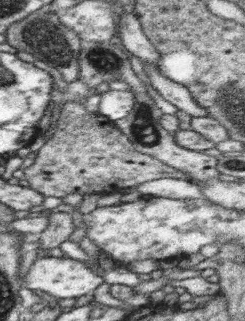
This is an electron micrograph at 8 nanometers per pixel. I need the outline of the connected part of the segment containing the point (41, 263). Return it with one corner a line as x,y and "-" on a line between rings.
67,255
39,257
21,282
33,293
48,293
58,300
81,297
104,283
103,276
95,274
90,265

